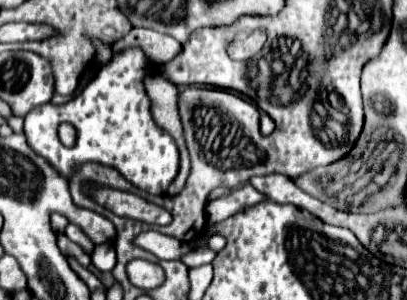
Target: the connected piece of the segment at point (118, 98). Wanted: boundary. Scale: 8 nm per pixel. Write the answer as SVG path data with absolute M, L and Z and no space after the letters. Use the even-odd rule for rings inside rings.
M127 47L123 51L113 53L111 61L105 63L95 79L81 91L79 97L63 103L63 105L41 105L35 107L25 117L25 137L29 147L41 155L49 165L53 165L67 181L75 173L77 167L85 163L101 163L107 167L115 167L129 183L133 183L137 189L147 191L151 195L165 195L167 187L175 181L179 173L179 149L175 139L153 121L151 115L151 99L145 91L145 77L159 73L159 67L147 59L143 49L139 47ZM59 123L71 123L77 131L77 141L73 147L65 147L57 137L57 125Z

